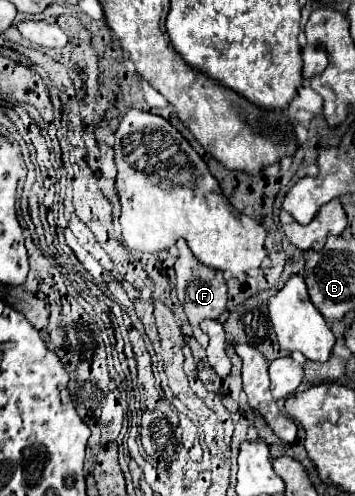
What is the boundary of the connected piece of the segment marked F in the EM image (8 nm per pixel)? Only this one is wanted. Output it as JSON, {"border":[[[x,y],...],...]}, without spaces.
{"border":[[[178,241],[178,261],[176,261],[176,289],[178,289],[178,299],[184,307],[184,313],[194,329],[194,337],[198,339],[198,343],[202,347],[208,345],[208,337],[200,331],[200,321],[202,319],[218,319],[220,313],[226,309],[226,283],[222,277],[222,271],[206,267],[204,263],[200,263],[194,253],[190,253],[190,247],[186,245],[186,241]]]}

